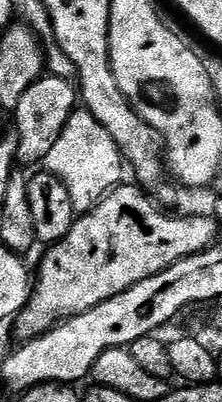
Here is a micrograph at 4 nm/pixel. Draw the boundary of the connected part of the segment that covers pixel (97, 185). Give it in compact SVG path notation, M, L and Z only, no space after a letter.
M84 109L74 110L66 127L60 132L59 140L51 147L48 155L50 170L67 187L71 205L76 214L88 213L122 182L125 167L117 144L107 129Z

